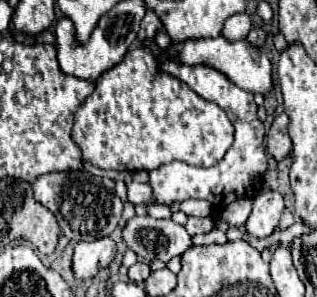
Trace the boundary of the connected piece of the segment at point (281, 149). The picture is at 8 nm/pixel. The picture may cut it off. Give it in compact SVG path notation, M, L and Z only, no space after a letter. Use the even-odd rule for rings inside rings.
M280 113L280 115L274 119L274 123L272 123L270 131L268 131L268 153L270 153L276 161L284 159L284 157L290 153L290 147L292 147L286 127L288 127L288 119L286 119L284 113Z

